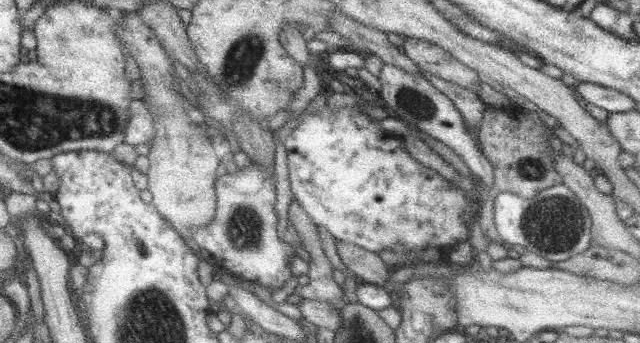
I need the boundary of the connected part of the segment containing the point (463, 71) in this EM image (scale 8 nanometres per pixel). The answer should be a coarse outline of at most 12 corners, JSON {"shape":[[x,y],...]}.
{"shape":[[407,36],[422,70],[478,93],[475,69],[435,43]]}

